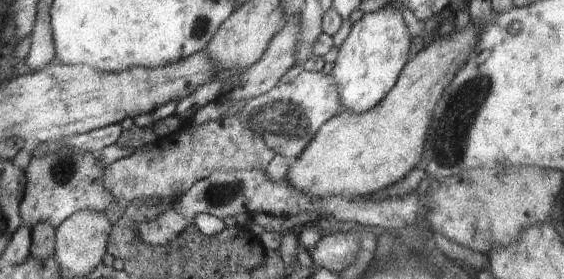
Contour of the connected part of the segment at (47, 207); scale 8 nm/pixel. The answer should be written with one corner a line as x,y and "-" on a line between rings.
63,145
43,157
31,158
26,170
26,190
20,206
22,225
35,227
39,222
49,222
57,229
76,211
102,213
112,200
103,183
104,168
99,155

